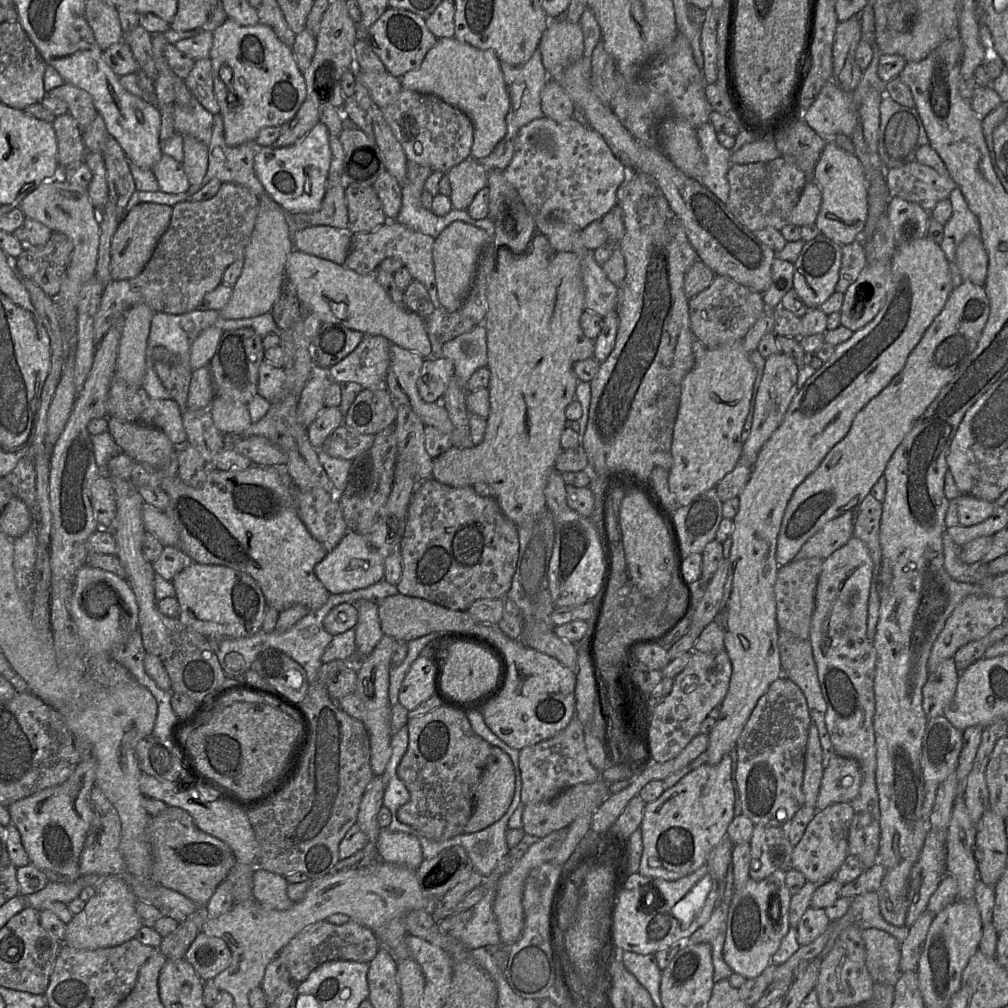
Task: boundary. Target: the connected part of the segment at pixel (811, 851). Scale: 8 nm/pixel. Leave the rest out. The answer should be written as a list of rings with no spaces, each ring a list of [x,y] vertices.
[[[839,802],[817,810],[800,842],[794,846],[791,867],[800,871],[808,882],[825,882],[834,878],[848,853],[849,827],[854,814],[850,803]]]

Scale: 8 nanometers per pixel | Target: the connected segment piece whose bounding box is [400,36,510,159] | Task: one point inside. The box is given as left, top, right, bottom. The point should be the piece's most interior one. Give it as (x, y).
(471, 79)

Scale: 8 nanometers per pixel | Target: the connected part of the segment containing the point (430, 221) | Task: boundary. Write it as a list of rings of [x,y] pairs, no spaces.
[[[412,161],[407,162],[407,179],[402,189],[402,205],[396,221],[423,234],[430,235],[434,240],[452,222],[462,221],[485,230],[492,239],[494,223],[486,217],[480,220],[472,219],[466,209],[452,209],[444,216],[437,216],[426,209],[421,201],[426,179],[433,172],[427,166]]]

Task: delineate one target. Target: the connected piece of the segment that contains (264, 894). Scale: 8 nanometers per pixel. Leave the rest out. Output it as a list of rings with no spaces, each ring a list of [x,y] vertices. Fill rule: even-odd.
[[[255,868],[253,874],[253,896],[263,906],[275,910],[287,910],[294,902],[287,896],[288,882],[285,877]]]

